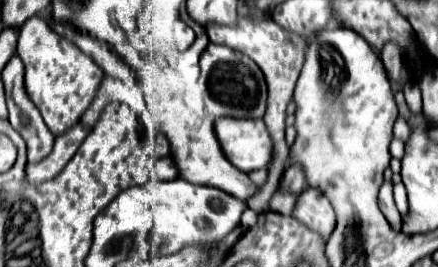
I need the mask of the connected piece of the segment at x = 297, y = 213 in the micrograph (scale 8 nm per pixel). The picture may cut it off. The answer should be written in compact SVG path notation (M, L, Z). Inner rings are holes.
M311 187L297 195L293 217L297 217L297 221L311 231L319 233L323 239L327 239L335 227L335 211L329 199Z

